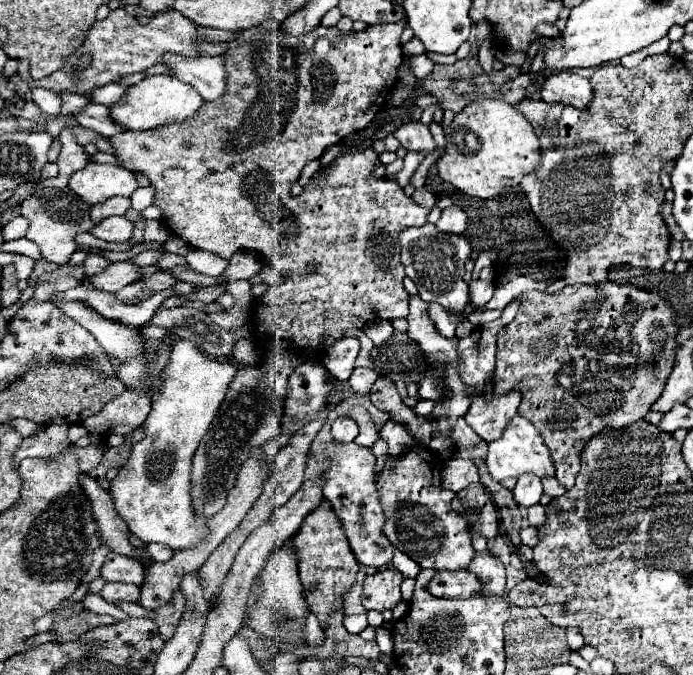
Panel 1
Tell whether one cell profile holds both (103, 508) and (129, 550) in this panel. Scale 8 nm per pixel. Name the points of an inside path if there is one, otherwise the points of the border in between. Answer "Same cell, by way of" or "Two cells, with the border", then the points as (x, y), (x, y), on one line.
Same cell, by way of (110, 533)

